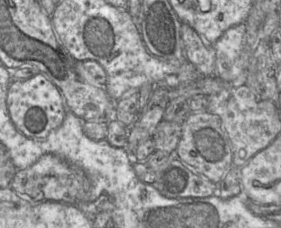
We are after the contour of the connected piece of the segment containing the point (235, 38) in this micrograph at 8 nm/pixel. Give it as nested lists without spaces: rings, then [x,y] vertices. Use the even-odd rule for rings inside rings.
[[[240,23],[227,29],[213,44],[216,53],[214,75],[232,86],[246,84],[251,51],[246,53],[245,34],[246,25]]]

